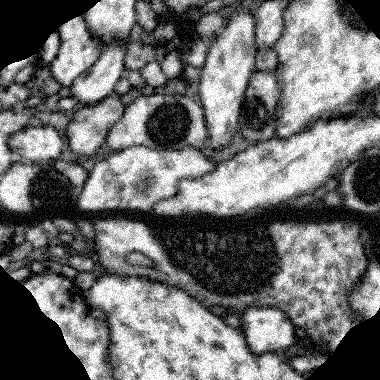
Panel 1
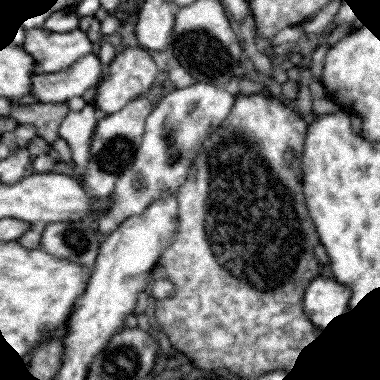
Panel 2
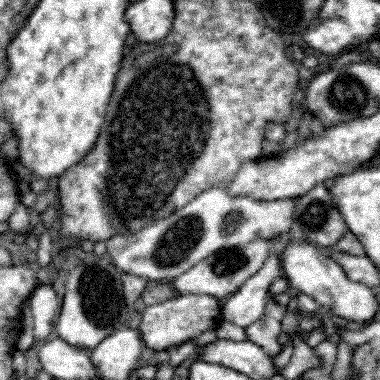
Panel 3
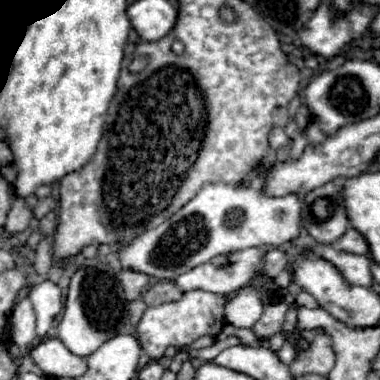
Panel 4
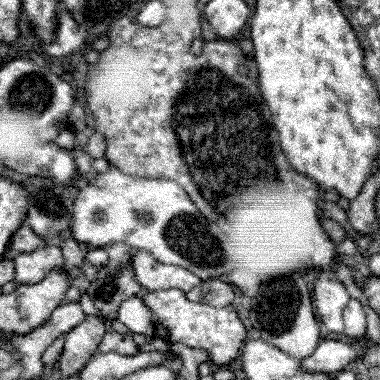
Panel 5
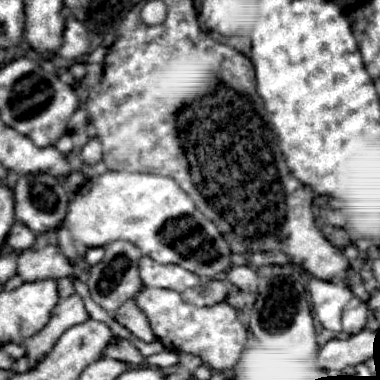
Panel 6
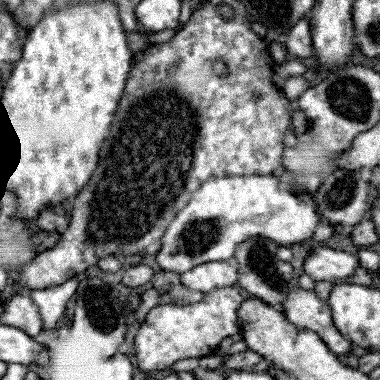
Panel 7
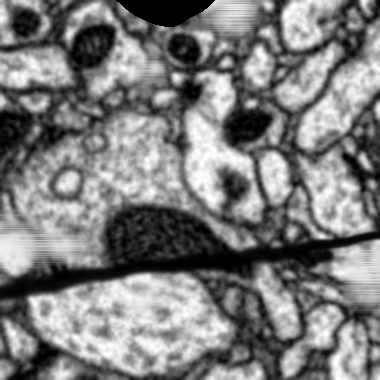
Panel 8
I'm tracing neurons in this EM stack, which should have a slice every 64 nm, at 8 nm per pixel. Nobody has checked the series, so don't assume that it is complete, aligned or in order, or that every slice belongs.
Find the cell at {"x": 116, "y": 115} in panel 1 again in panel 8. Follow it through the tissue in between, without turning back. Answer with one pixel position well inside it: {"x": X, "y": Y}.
{"x": 335, "y": 184}

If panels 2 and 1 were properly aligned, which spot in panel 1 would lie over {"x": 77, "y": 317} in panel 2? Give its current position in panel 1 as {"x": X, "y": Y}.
{"x": 336, "y": 120}

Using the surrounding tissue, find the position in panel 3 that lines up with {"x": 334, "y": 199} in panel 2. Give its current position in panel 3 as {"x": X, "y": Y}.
{"x": 80, "y": 97}

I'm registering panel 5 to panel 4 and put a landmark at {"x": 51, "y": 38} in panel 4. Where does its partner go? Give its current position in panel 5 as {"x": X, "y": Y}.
{"x": 328, "y": 38}

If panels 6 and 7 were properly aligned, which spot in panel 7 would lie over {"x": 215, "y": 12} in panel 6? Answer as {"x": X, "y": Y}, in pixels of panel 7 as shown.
{"x": 164, "y": 12}

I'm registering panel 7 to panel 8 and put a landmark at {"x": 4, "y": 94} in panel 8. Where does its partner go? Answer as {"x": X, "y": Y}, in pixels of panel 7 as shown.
{"x": 306, "y": 9}

